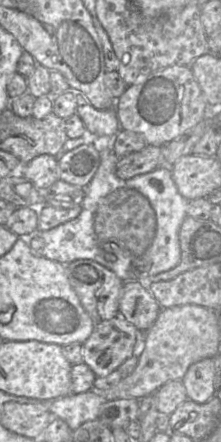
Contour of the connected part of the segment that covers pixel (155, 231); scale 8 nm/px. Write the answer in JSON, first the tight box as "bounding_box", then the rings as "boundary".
{"bounding_box":[19,149,189,285],"boundary":[[[104,149],[100,151],[100,165],[98,167],[97,172],[95,173],[92,180],[89,182],[87,187],[85,188],[85,196],[82,202],[82,211],[78,217],[72,219],[68,222],[58,225],[55,228],[46,231],[35,231],[34,233],[29,234],[28,236],[19,236],[22,238],[26,238],[29,241],[35,237],[41,237],[44,242],[45,246],[42,252],[42,255],[50,260],[57,261],[61,264],[69,264],[75,260],[79,259],[90,259],[93,261],[98,262],[99,264],[103,265],[104,267],[113,271],[123,282],[126,281],[138,281],[142,285],[147,285],[147,280],[149,280],[152,276],[155,276],[159,273],[169,271],[170,269],[174,268],[178,265],[181,259],[181,250],[180,250],[180,243],[179,243],[179,230],[180,227],[187,217],[187,205],[189,200],[185,199],[178,191],[175,182],[172,179],[172,171],[170,166],[161,166],[149,173],[140,174],[130,179],[121,179],[116,175],[116,164],[119,158],[116,156],[112,149]]]}

